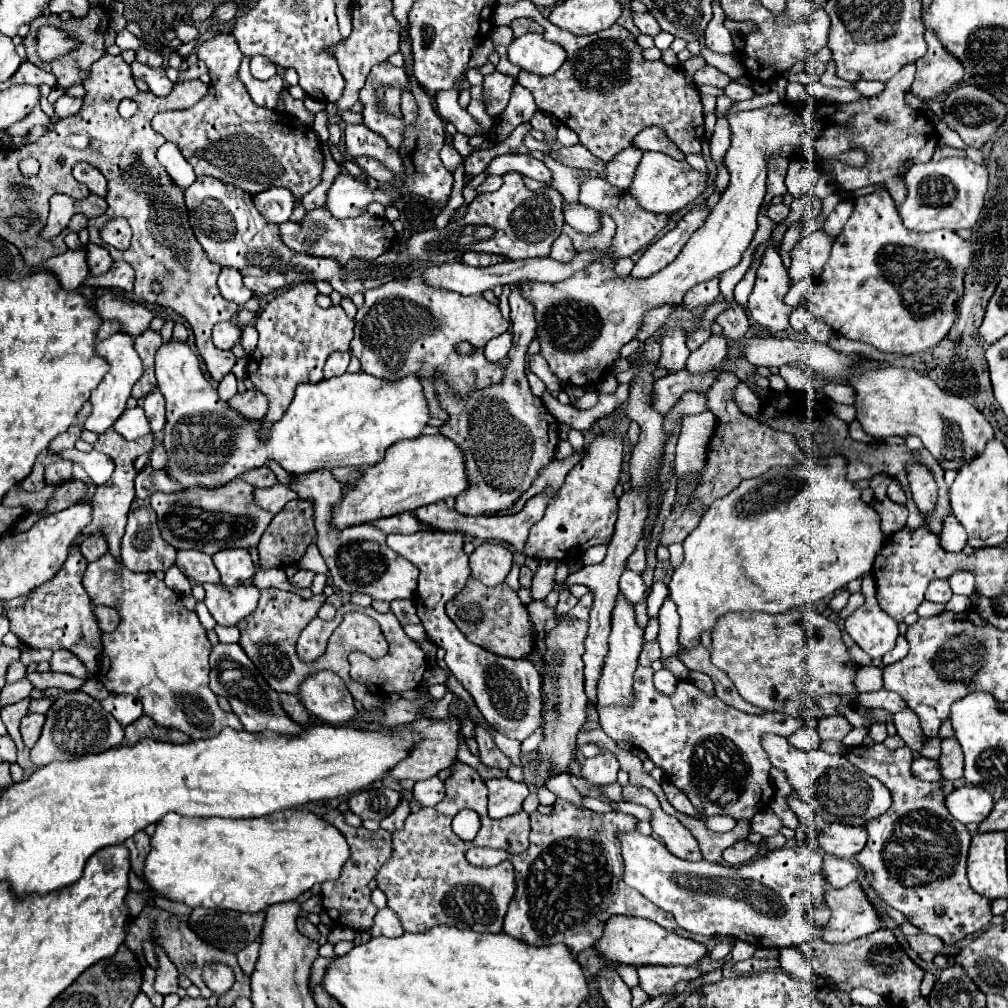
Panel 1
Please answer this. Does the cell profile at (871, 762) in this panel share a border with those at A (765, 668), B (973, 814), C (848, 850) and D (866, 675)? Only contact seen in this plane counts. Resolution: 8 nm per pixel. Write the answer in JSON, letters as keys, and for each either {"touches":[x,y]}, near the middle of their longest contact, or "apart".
{"A":"apart","B":{"touches":[950,813]},"C":{"touches":[864,845]},"D":"apart"}

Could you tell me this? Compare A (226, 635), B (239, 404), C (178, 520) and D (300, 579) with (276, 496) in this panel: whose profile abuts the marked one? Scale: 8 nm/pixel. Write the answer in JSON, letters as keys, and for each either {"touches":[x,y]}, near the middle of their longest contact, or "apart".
{"A":"apart","B":"apart","C":{"touches":[258,505]},"D":"apart"}

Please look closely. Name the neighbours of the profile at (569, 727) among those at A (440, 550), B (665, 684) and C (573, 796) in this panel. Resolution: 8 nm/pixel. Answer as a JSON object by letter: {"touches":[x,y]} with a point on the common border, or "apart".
{"A":{"touches":[542,684]},"B":"apart","C":{"touches":[556,773]}}

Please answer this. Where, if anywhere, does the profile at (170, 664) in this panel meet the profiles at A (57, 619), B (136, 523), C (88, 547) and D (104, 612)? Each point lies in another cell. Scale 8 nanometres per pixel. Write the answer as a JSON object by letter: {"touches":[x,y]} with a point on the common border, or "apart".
{"A":{"touches":[84,587]},"B":{"touches":[136,572]},"C":{"touches":[99,558]},"D":{"touches":[117,612]}}

